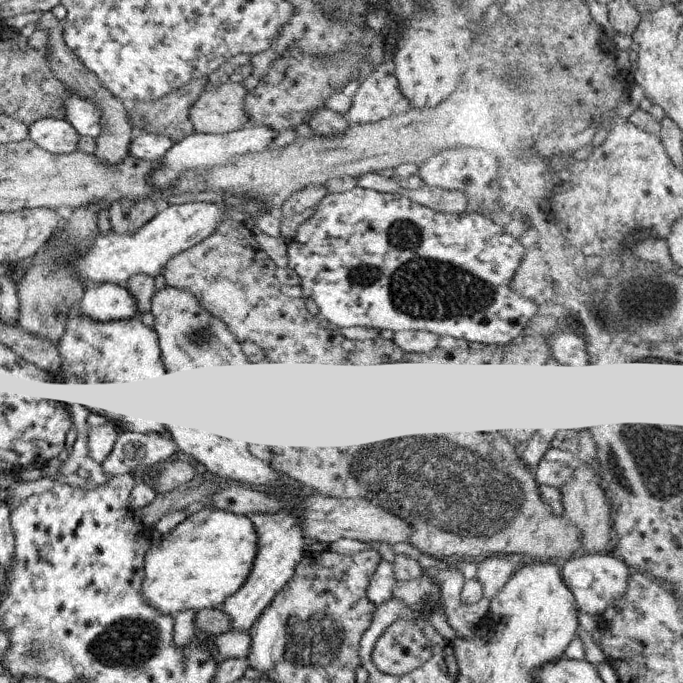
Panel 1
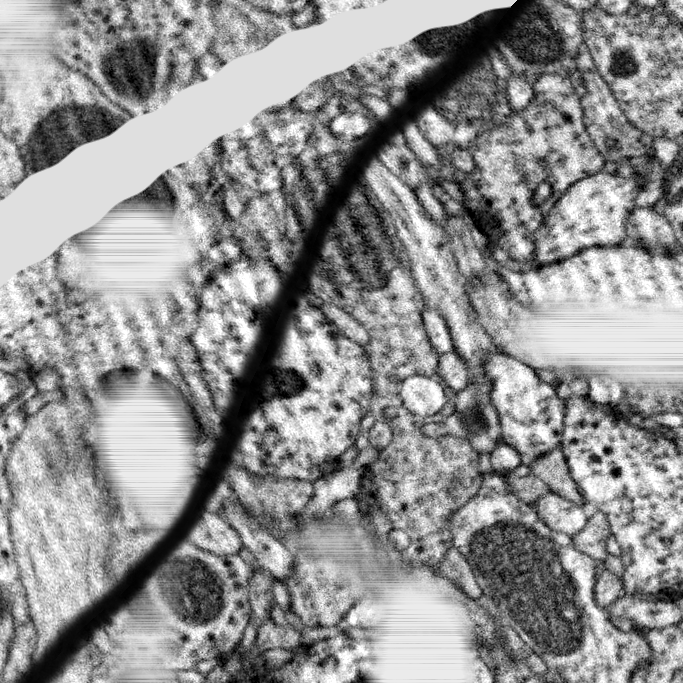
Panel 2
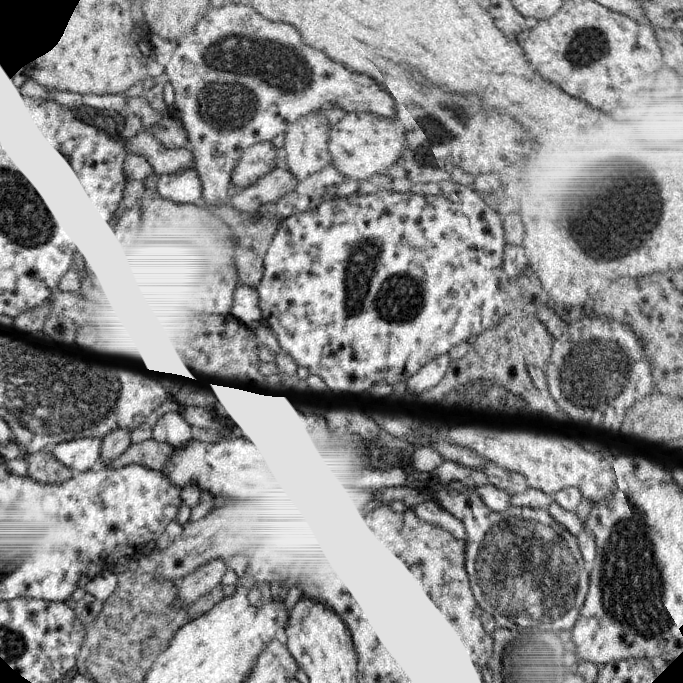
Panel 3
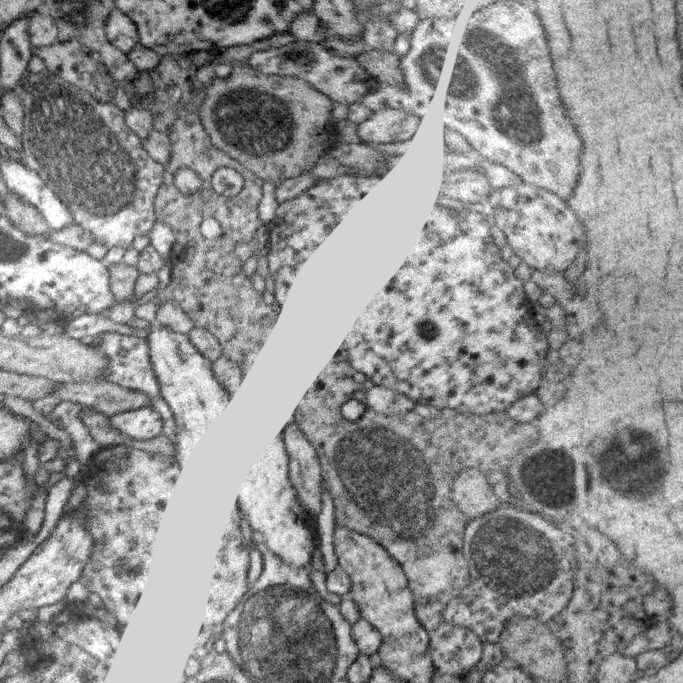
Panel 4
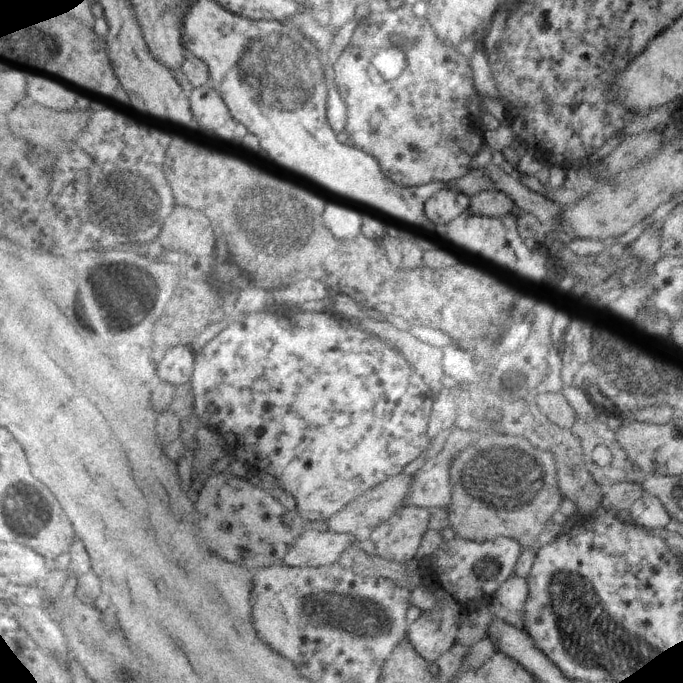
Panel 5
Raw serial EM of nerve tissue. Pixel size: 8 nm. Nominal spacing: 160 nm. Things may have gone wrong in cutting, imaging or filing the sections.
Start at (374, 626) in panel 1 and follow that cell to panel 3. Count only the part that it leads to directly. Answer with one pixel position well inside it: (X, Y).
(525, 570)

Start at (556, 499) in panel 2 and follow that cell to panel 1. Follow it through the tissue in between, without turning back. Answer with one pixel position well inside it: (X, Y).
(105, 302)

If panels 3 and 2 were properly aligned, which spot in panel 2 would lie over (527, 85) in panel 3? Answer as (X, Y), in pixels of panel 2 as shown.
(64, 343)

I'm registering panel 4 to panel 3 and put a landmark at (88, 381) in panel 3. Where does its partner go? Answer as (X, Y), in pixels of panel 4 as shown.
(115, 171)

